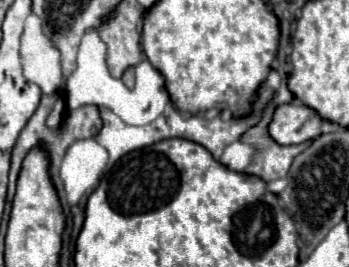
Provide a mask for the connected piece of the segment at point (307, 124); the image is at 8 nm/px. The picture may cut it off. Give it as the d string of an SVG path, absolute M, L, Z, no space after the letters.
M280 104L276 106L268 124L270 138L280 146L302 144L314 140L320 134L322 118L304 104Z

